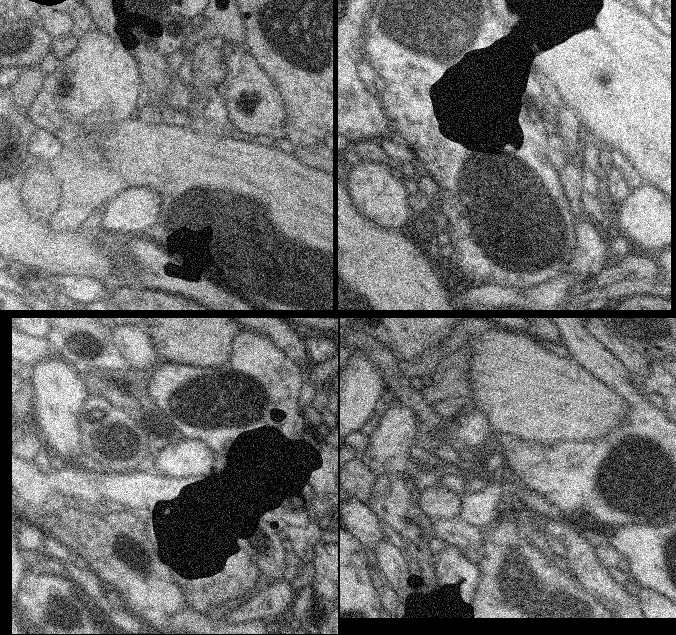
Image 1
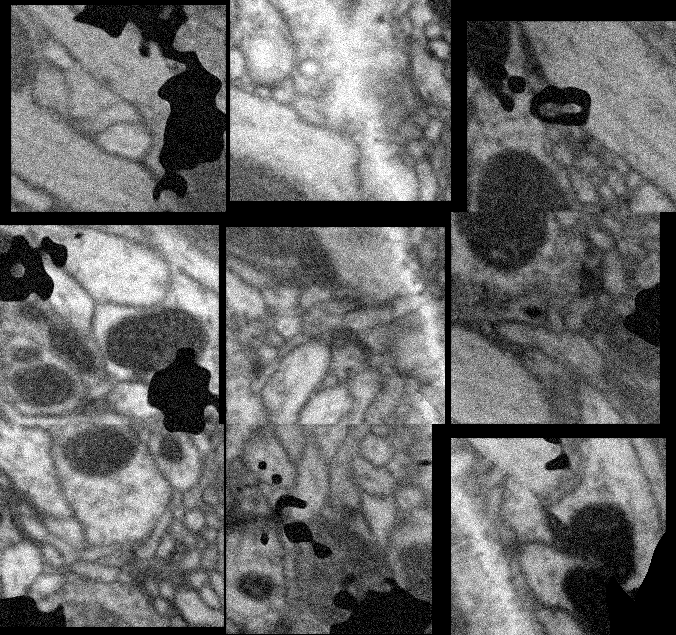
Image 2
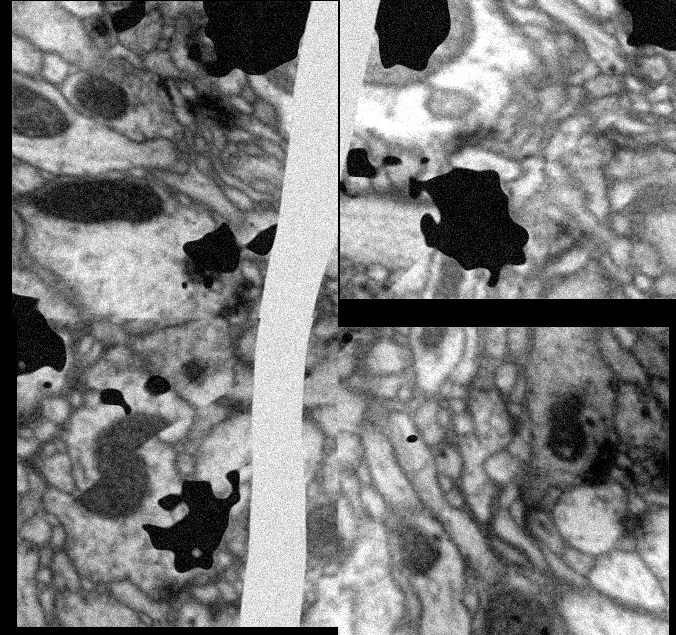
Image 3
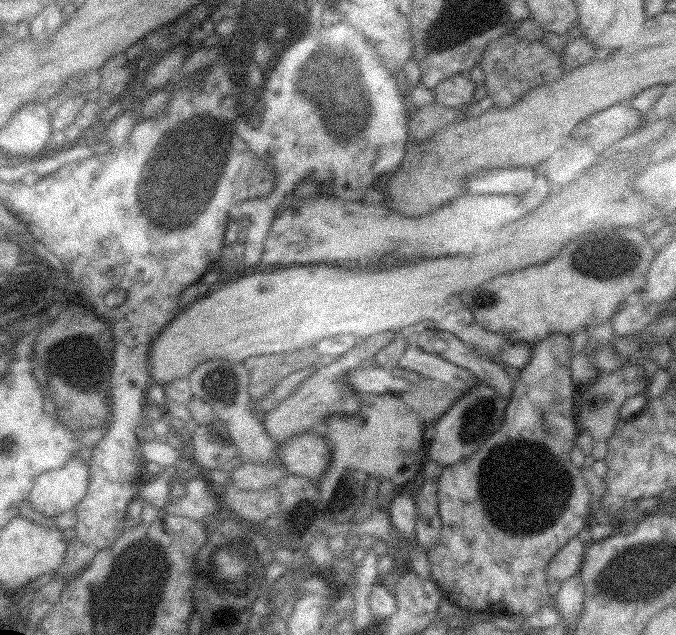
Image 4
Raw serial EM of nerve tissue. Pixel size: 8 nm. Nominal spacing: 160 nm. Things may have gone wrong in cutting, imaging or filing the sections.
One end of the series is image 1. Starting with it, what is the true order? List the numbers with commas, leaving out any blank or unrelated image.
1, 2, 4, 3

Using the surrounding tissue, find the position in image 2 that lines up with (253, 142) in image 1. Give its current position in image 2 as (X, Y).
(266, 100)

